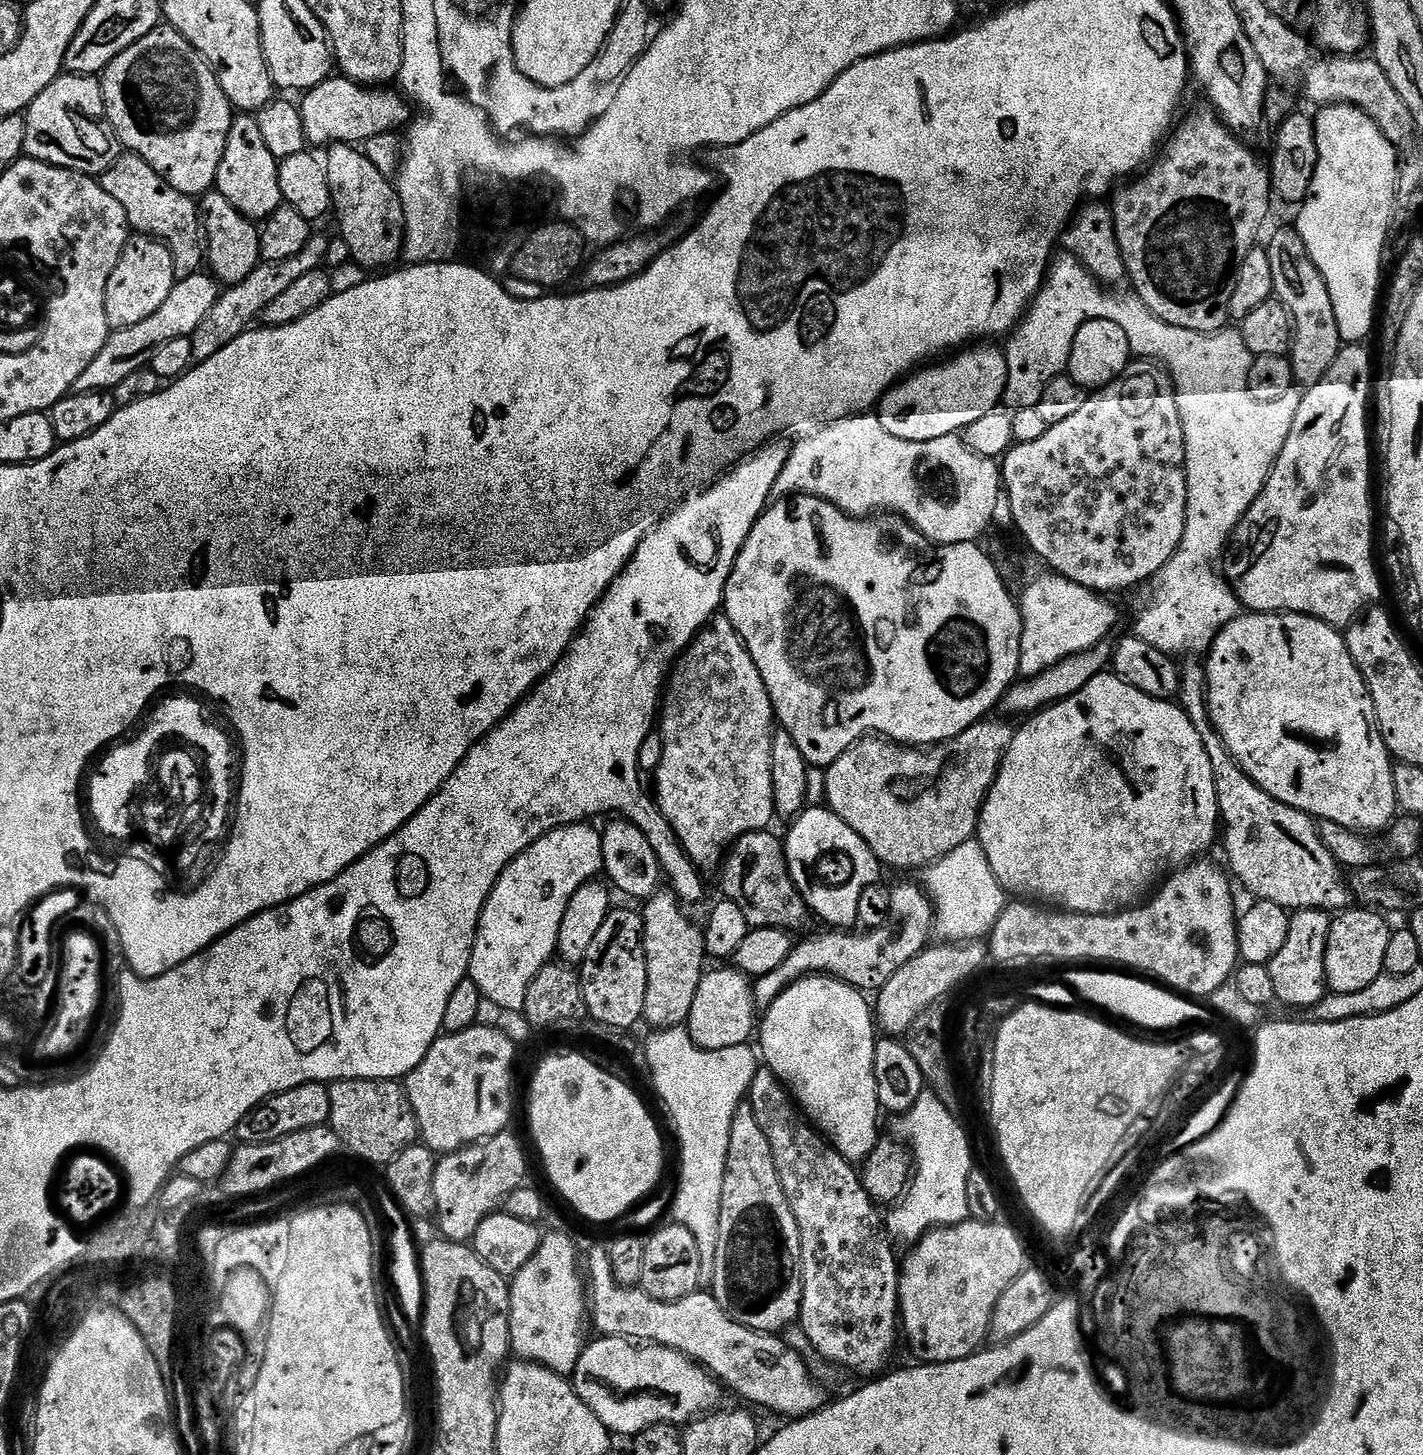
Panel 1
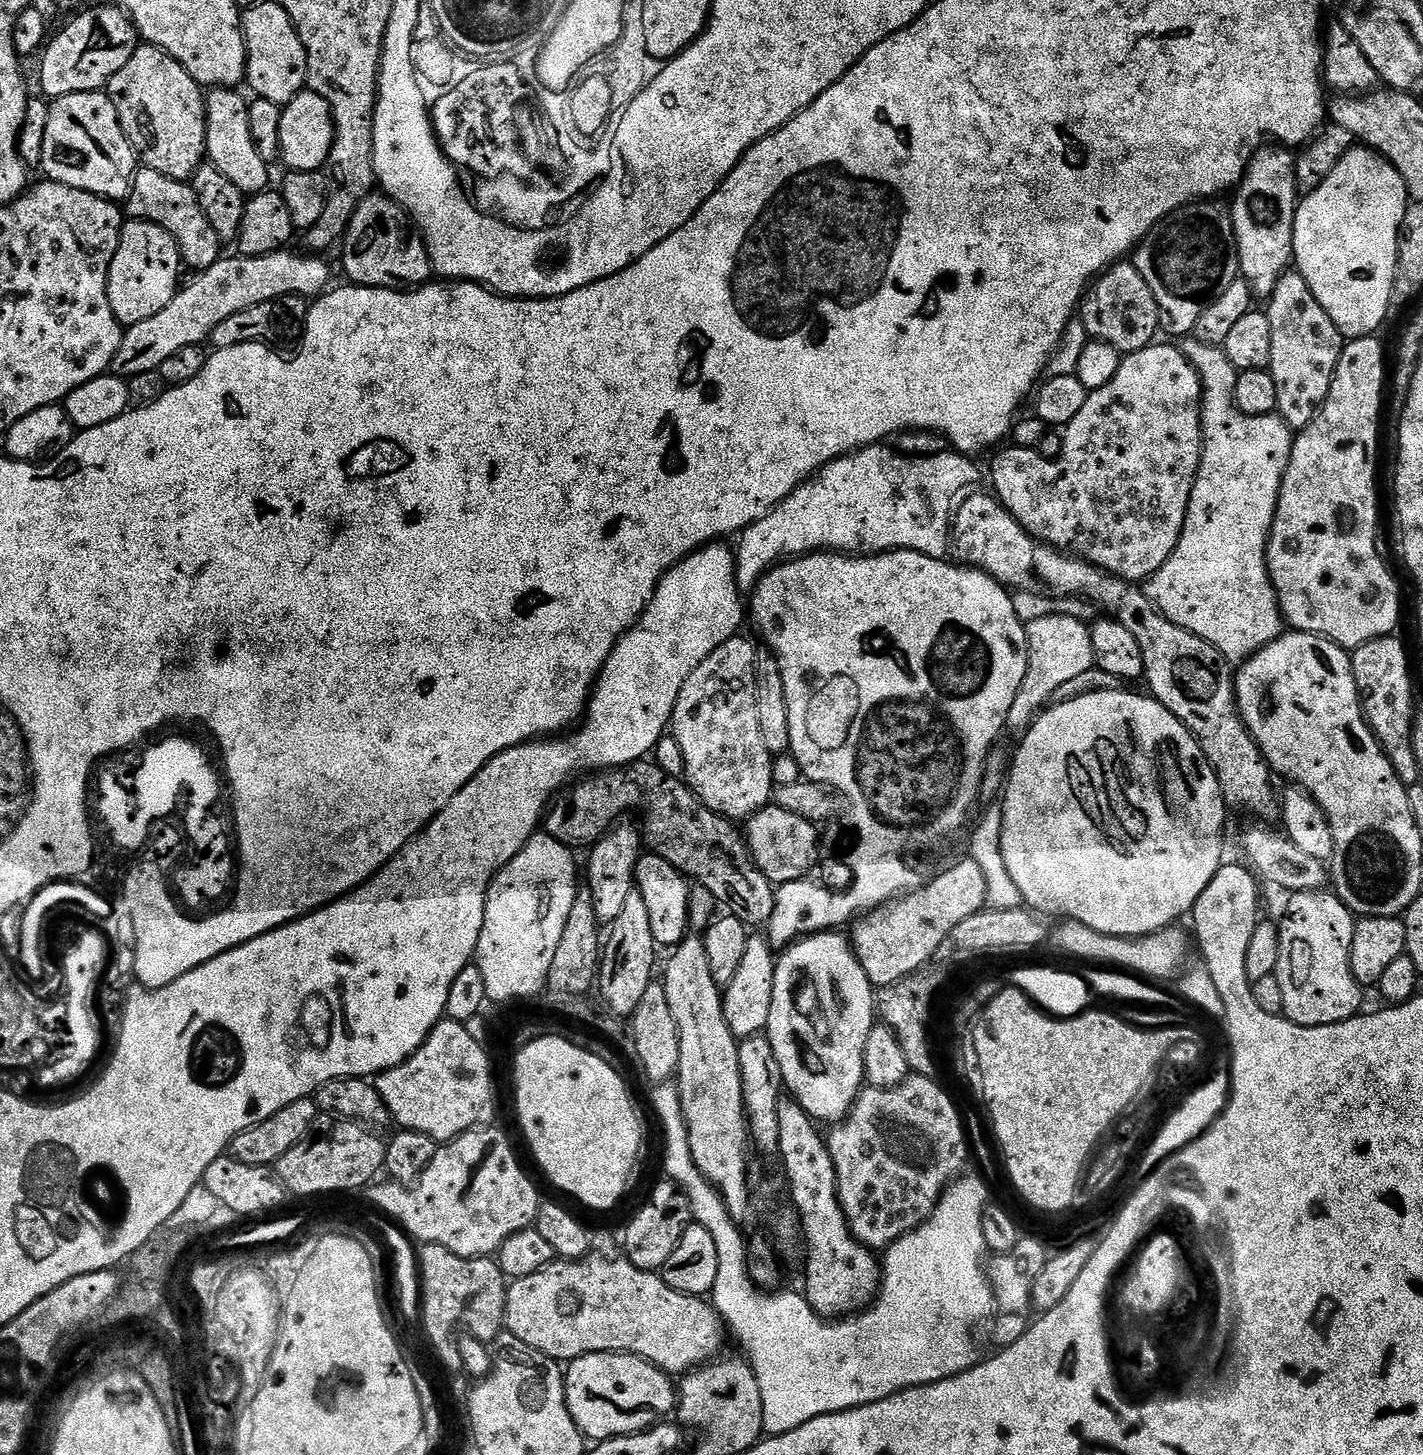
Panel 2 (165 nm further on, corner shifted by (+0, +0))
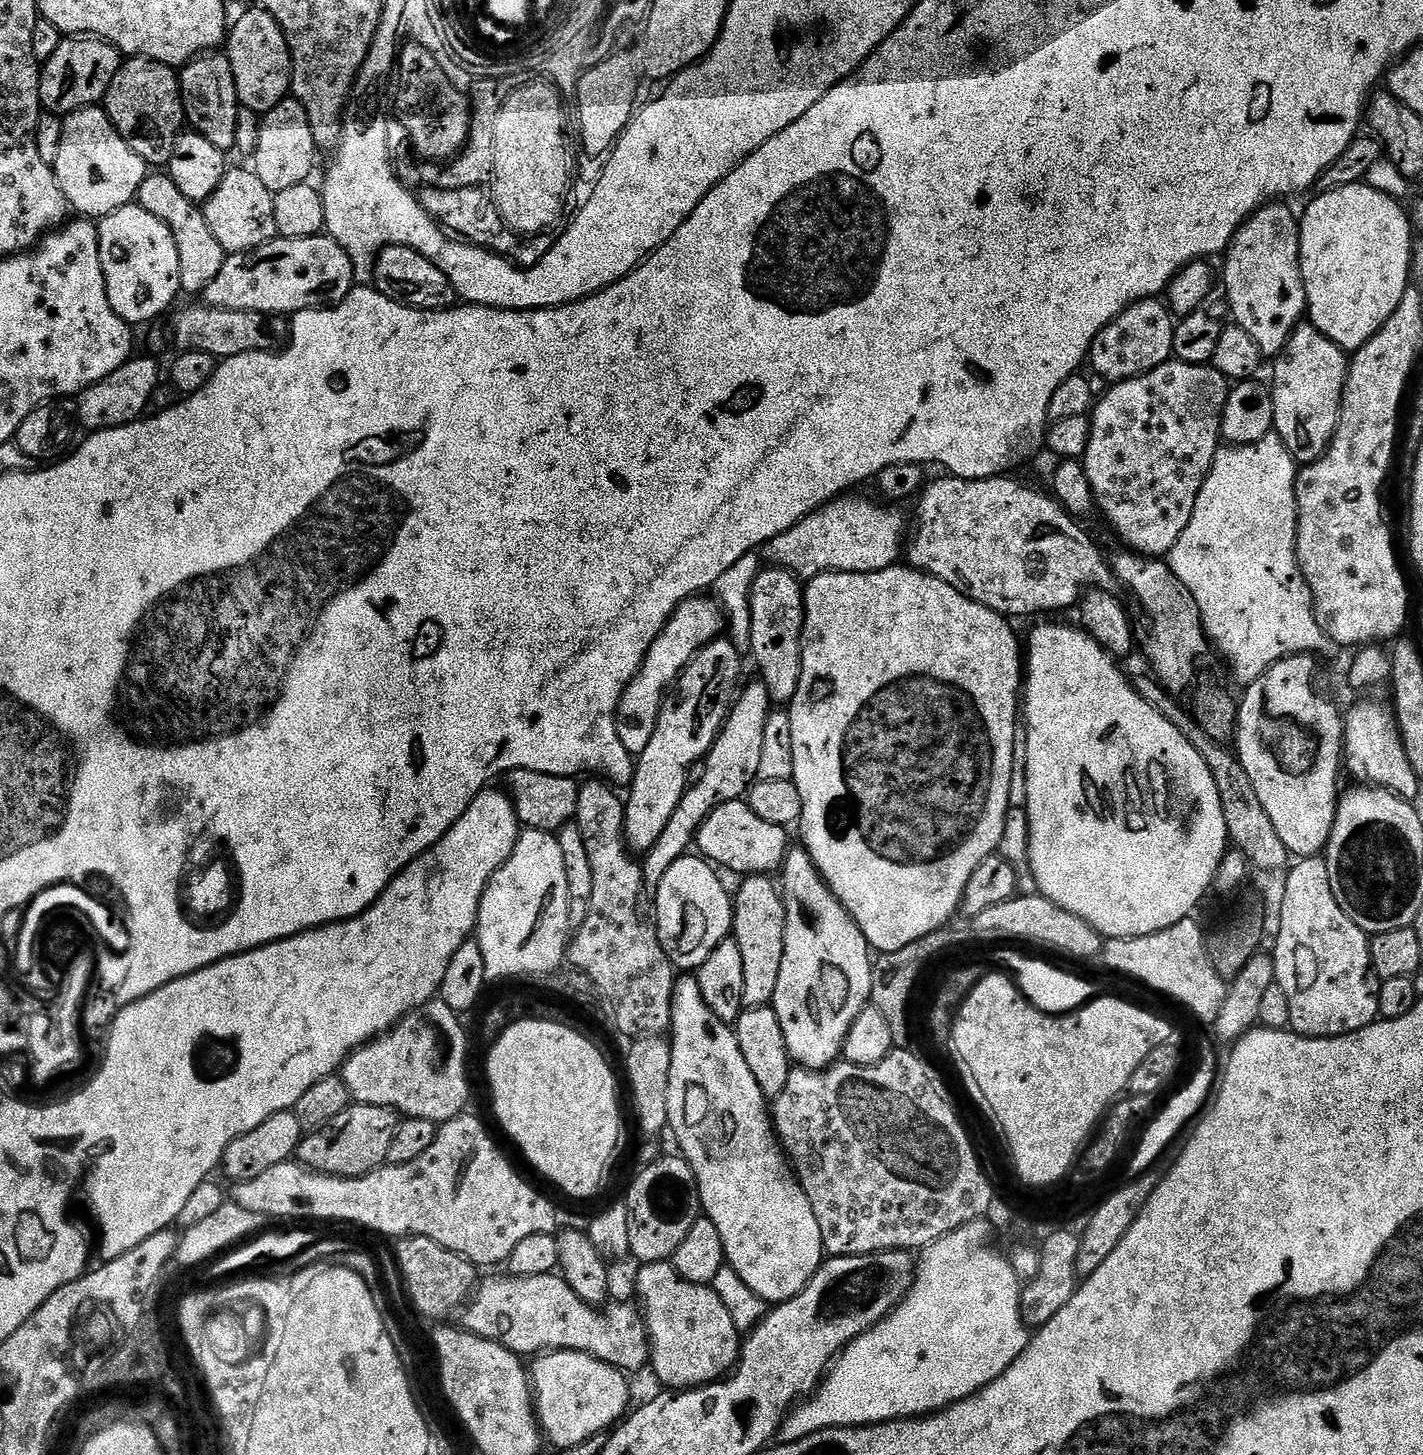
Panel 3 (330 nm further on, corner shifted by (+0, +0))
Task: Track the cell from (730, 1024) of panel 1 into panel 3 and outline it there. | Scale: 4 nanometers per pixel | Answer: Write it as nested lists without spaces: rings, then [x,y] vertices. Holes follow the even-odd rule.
[[[767,875],[749,876],[737,892],[734,892],[734,915],[731,935],[738,950],[742,950],[742,994],[745,1008],[762,1008],[771,1005],[774,986],[778,986],[778,970],[782,970],[784,953],[784,898],[779,887],[771,884]]]

